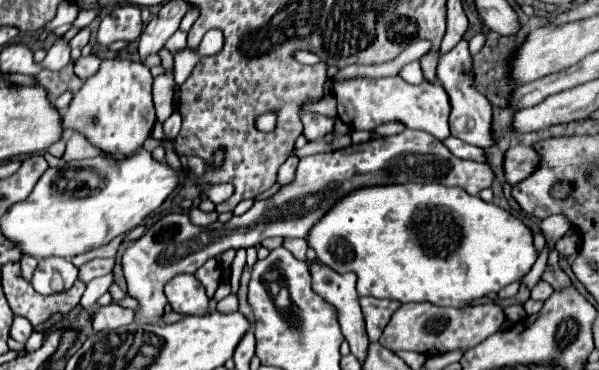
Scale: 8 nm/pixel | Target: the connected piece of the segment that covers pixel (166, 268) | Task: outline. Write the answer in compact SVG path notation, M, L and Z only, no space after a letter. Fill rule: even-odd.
M403 130L401 134L395 136L385 136L385 138L373 138L365 144L351 144L347 148L341 148L337 152L327 152L327 154L315 154L315 156L305 156L299 160L297 172L293 182L285 184L275 196L271 198L261 198L253 204L249 212L243 216L233 216L229 222L213 222L209 226L195 226L187 212L181 214L167 214L161 220L157 220L149 230L135 240L123 254L123 274L127 280L127 296L135 298L139 302L135 318L143 324L161 324L163 310L167 304L164 294L164 286L171 280L171 274L181 274L181 272L195 272L201 268L209 258L215 258L223 254L225 250L239 250L239 248L249 248L249 246L259 246L265 238L305 238L309 228L315 224L317 218L321 218L339 198L349 194L351 190L365 188L365 186L379 186L379 184L405 184L405 182L439 182L445 186L461 186L465 188L471 196L479 196L483 188L489 188L493 182L495 174L487 164L479 164L473 160L461 160L449 152L449 148L437 140L435 136L421 132L421 130Z

